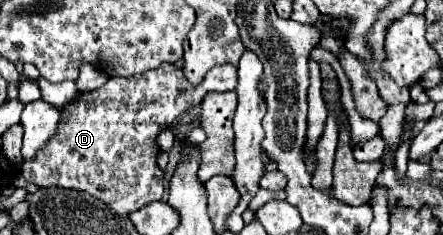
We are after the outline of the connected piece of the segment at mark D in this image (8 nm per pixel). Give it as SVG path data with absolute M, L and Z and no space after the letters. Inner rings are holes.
M163 64L155 70L147 70L147 74L139 74L135 78L109 78L105 86L89 92L77 92L77 96L61 110L57 134L49 138L49 142L35 154L31 160L23 160L21 172L23 176L39 186L39 188L49 188L49 186L59 186L59 188L71 188L71 190L81 190L87 192L107 206L115 210L119 216L127 216L127 212L135 212L141 206L161 200L165 182L163 182L163 172L157 164L157 154L159 154L159 144L157 136L169 128L183 112L191 110L193 106L199 106L209 92L229 92L235 90L237 86L237 66L233 64L223 64L215 66L209 70L203 78L201 84L191 84L183 70L177 68L175 64Z

